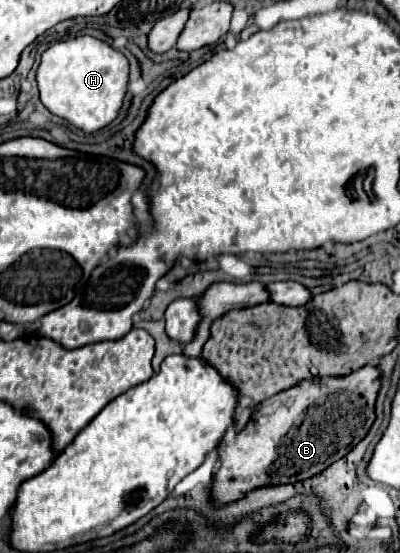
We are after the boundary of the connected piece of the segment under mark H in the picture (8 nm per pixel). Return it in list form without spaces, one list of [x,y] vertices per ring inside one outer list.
[[[95,36],[69,38],[43,52],[37,84],[41,102],[51,114],[65,118],[85,132],[95,132],[111,124],[121,112],[129,84],[129,60],[117,48]]]

